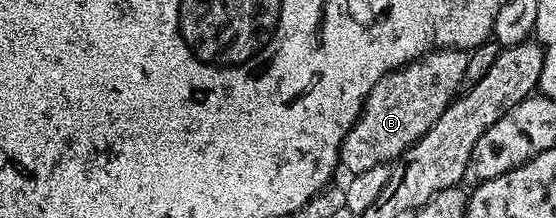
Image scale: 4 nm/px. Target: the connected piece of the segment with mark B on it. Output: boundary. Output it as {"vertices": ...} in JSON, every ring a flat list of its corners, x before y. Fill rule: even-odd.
{"vertices":[[432,50,423,54,415,62,409,62,390,74,386,74,372,88,362,106,362,115,352,124,348,136,344,136,338,161,341,169,347,170,347,175,353,176,360,172,368,172,368,168,376,168,376,164,390,164,401,158,413,142,418,142,436,120,449,108,451,102,458,97,460,87,467,71,469,53,464,50]]}

